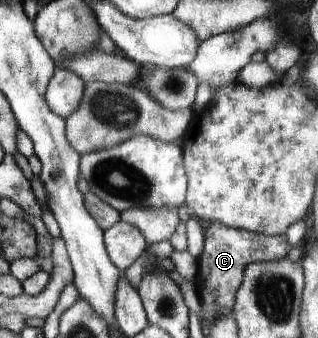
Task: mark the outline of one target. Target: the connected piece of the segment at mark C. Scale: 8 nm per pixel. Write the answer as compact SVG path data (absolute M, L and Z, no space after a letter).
M217 222L204 225L204 238L203 252L197 260L198 270L195 283L207 322L215 322L219 318L227 318L229 314L234 314L237 293L250 265L258 262L277 262L287 257L292 249L285 234L255 234L247 230L241 231L221 226Z

